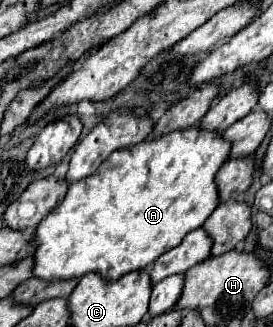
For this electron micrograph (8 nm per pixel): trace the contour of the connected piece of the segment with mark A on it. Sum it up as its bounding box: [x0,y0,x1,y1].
[33,124,231,280]

